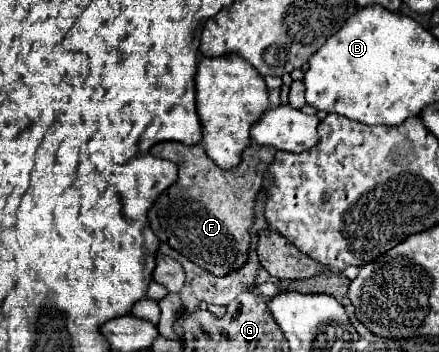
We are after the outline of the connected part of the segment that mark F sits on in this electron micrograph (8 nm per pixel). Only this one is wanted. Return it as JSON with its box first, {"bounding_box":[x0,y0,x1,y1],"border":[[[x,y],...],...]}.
{"bounding_box":[147,142,275,276],"border":[[[251,142],[243,152],[241,162],[223,170],[205,154],[203,144],[155,144],[151,148],[153,156],[171,160],[179,166],[177,182],[159,194],[147,214],[155,236],[215,276],[225,276],[241,268],[249,250],[247,230],[253,224],[253,204],[261,190],[265,168],[273,162],[275,152],[273,146],[263,148],[261,144]]]}

